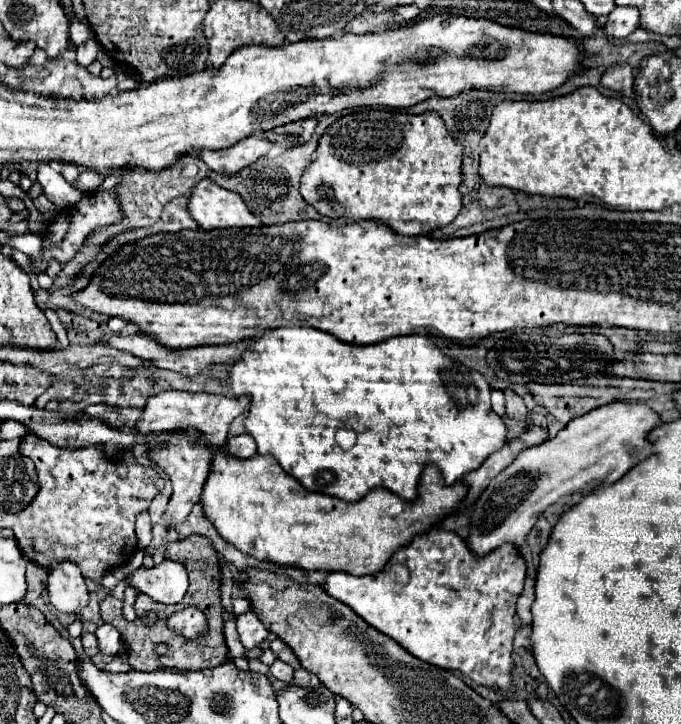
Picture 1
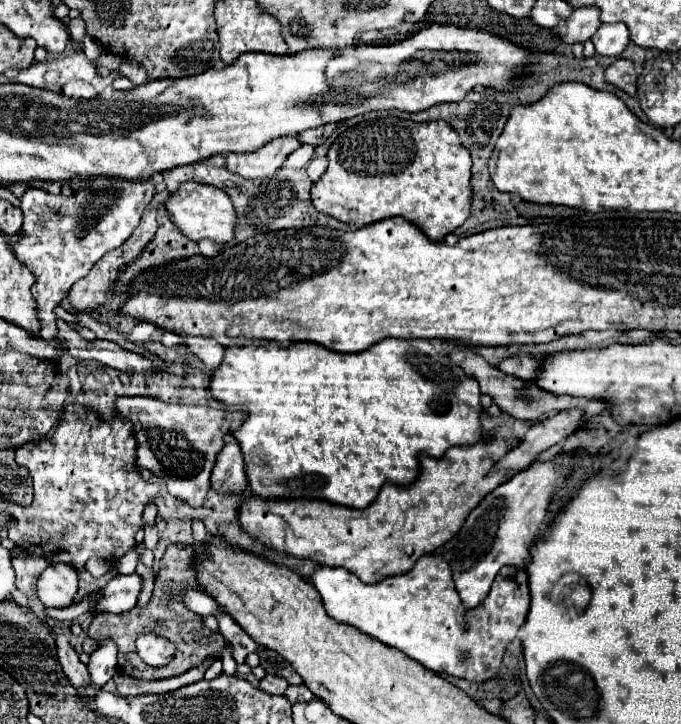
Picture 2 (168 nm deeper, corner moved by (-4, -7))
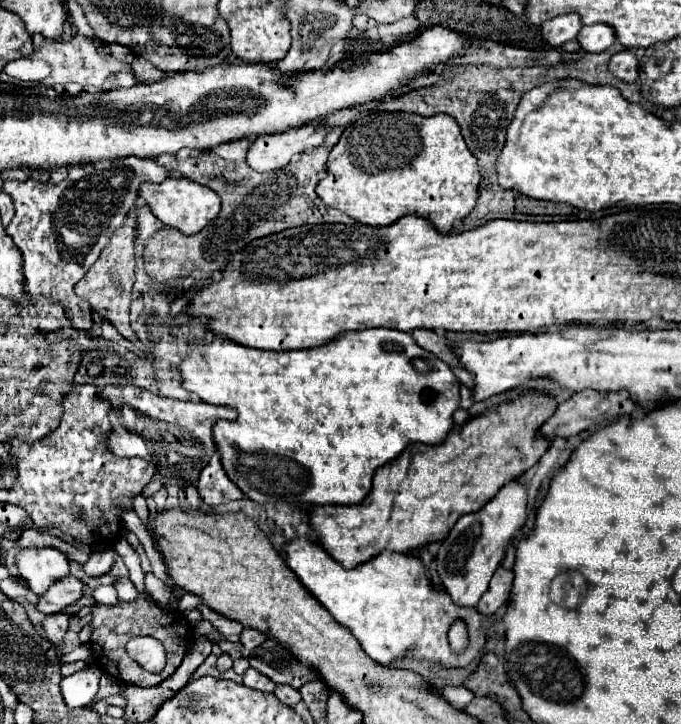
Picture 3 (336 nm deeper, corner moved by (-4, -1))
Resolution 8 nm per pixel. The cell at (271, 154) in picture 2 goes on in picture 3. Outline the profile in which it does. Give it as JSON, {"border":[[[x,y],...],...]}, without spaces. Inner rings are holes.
{"border":[[[303,124],[279,134],[259,136],[247,154],[247,164],[257,172],[277,170],[289,164],[291,156],[325,142],[327,128],[323,124]]]}

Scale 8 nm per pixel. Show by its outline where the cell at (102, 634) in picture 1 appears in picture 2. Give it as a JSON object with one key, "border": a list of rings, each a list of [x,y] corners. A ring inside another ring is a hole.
{"border":[[[105,638],[103,644],[99,644],[99,648],[91,654],[91,660],[87,664],[91,674],[91,688],[85,692],[87,696],[95,696],[95,692],[103,688],[105,682],[117,674],[115,658],[117,658],[117,648],[111,638]]]}

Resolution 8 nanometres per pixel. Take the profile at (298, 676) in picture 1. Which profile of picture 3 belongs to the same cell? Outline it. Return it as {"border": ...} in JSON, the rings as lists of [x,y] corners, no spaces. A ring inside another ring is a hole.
{"border":[[[283,684],[283,686],[277,686],[273,694],[275,694],[285,706],[291,706],[291,708],[301,700],[301,694],[299,694],[297,690],[293,690],[291,686],[285,686],[285,684]]]}

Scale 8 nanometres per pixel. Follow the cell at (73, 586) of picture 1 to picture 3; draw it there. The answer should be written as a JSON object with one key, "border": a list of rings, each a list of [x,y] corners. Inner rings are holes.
{"border":[[[23,548],[15,556],[15,566],[35,594],[43,594],[53,582],[69,574],[69,560],[57,548]]]}

